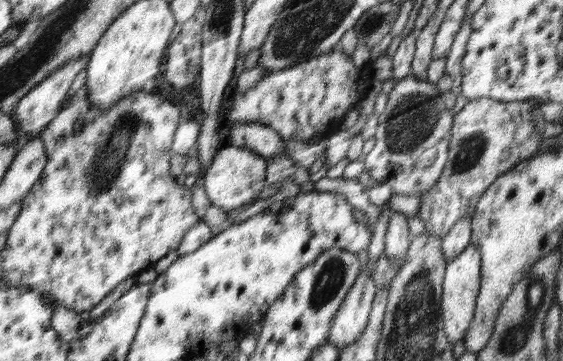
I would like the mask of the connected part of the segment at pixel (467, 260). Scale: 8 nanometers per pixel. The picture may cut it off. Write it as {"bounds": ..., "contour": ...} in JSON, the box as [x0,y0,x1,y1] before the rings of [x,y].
{"bounds":[442,245,480,345],"contour":[[[469,245],[459,256],[446,261],[444,281],[442,284],[442,319],[444,334],[454,345],[465,339],[466,332],[474,316],[476,300],[480,289],[480,252],[475,245]]]}

